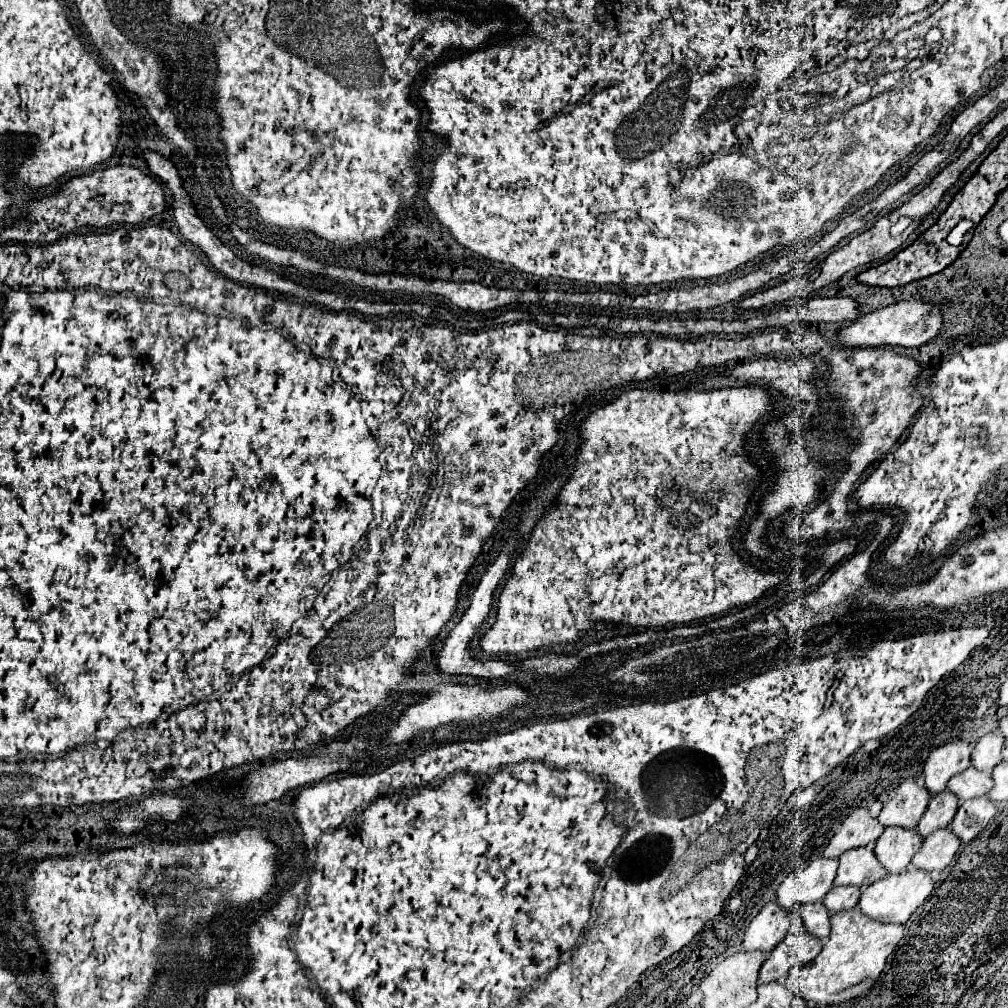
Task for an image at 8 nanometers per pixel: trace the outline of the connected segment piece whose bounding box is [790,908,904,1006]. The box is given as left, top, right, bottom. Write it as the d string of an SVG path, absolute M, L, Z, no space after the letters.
M858 908L844 910L832 916L830 940L822 952L812 960L812 964L796 966L790 978L798 986L798 992L808 1002L808 1006L828 1006L842 1004L858 998L878 980L886 966L886 958L896 948L902 938L900 924L882 924L864 916Z

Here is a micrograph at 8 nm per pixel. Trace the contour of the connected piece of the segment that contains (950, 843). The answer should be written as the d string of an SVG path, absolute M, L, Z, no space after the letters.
M948 828L936 830L924 840L920 852L912 858L912 866L924 872L942 872L956 856L958 846L960 840Z

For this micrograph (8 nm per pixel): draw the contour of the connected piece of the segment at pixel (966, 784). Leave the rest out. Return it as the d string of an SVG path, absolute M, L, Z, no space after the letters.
M968 768L964 770L962 774L954 776L950 782L948 782L948 790L952 794L958 796L958 800L970 800L970 798L980 798L980 796L986 796L992 788L992 776L986 774L986 772L978 772L976 768Z

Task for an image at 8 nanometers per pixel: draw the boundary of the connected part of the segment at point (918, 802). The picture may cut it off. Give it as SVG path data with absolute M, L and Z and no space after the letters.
M906 778L898 784L896 796L888 800L882 808L878 822L882 826L896 826L896 828L916 828L922 814L926 812L930 794L924 784L916 778Z

